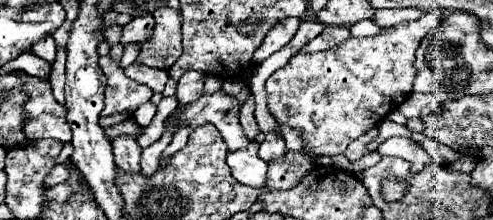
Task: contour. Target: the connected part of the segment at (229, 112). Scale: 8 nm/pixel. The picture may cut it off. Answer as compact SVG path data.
M217 91L213 95L201 95L195 103L187 105L179 113L179 123L187 123L191 127L213 123L221 131L229 151L239 151L249 145L249 139L239 125L239 109L241 103L237 99Z

